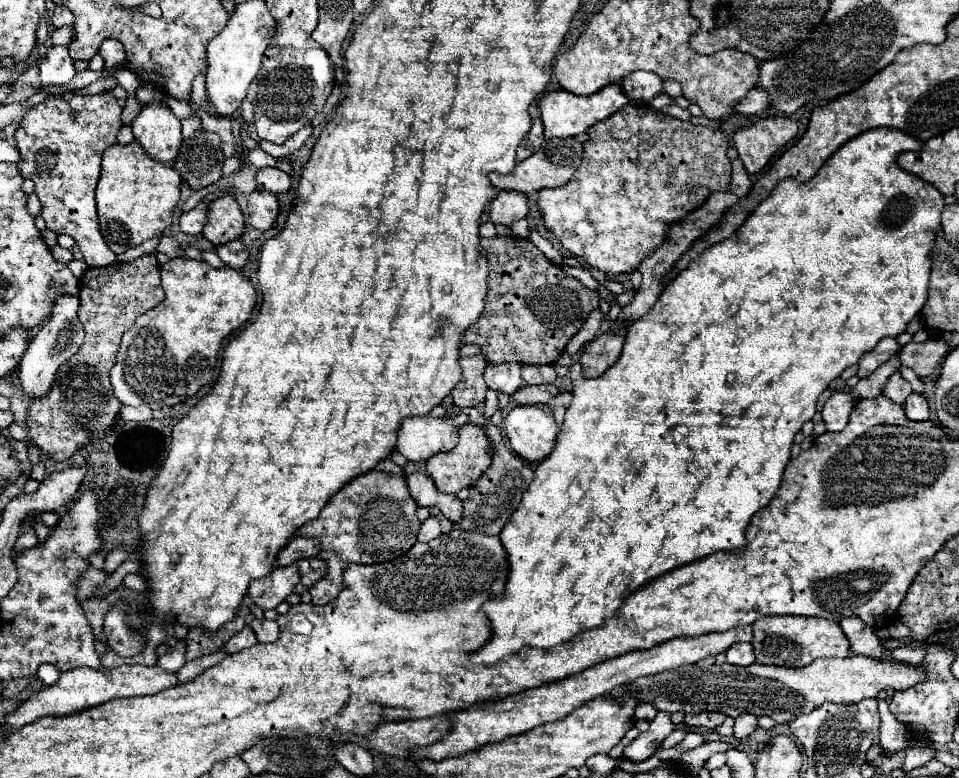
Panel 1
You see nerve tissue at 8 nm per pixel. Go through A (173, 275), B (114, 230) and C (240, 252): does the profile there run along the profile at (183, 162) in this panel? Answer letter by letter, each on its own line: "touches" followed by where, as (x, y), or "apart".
A: apart
B: touches (180, 175)
C: apart

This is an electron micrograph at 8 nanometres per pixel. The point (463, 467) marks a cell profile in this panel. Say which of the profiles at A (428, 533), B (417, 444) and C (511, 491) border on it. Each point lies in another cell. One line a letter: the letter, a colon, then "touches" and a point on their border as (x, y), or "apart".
A: apart
B: touches (446, 450)
C: touches (489, 455)

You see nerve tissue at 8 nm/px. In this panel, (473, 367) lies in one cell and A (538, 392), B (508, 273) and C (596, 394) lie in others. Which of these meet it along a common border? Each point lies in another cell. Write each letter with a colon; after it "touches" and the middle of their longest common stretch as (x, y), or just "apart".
A: apart
B: touches (483, 358)
C: apart

